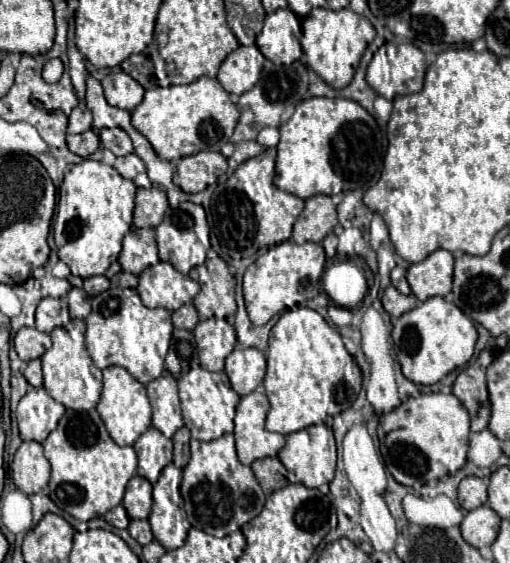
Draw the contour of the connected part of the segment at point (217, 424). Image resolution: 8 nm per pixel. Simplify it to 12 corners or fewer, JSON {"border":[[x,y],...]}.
{"border":[[197,357],[179,377],[185,427],[197,441],[233,433],[239,395]]}

